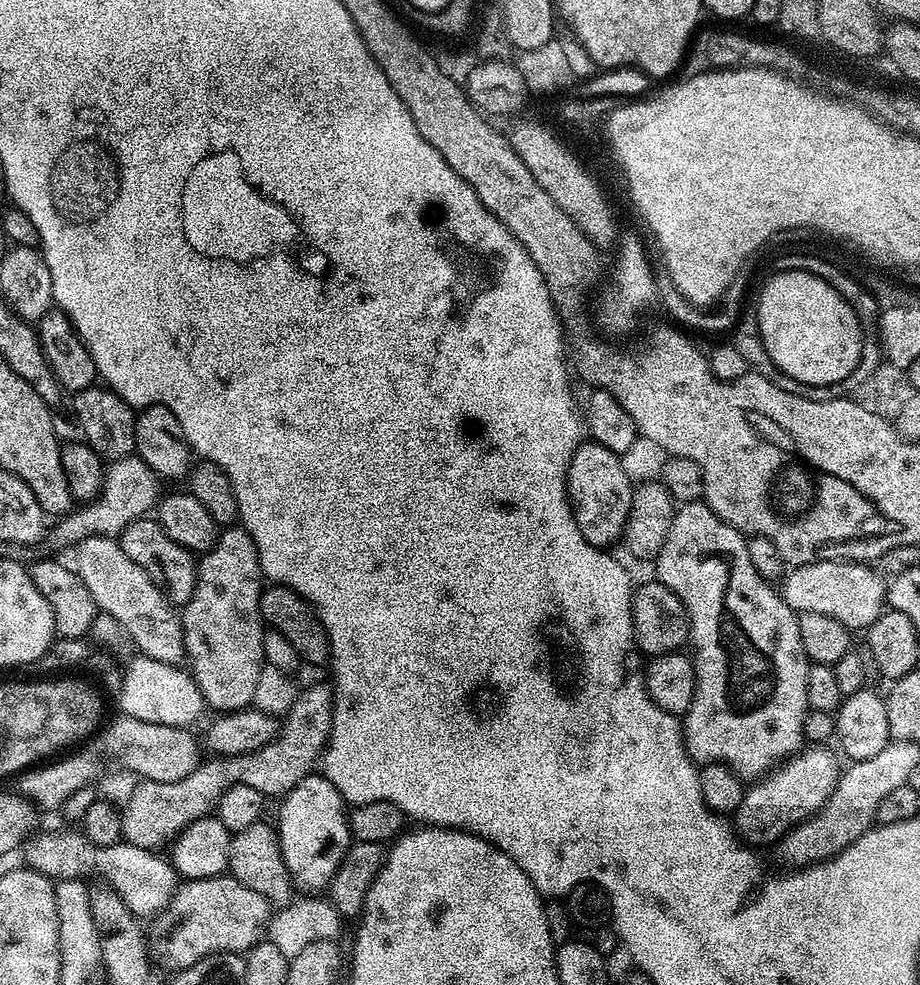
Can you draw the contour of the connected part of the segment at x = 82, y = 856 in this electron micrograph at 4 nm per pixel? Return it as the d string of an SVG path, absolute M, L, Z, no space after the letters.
M76 830L76 832L48 832L45 836L39 836L37 835L27 845L27 848L29 847L28 860L26 860L27 867L34 869L36 872L41 872L46 877L59 878L60 880L78 880L96 875L96 878L99 878L103 883L109 884L123 898L126 906L137 918L145 918L144 916L152 918L163 912L172 900L172 895L176 893L178 873L165 857L164 860L160 857L161 853L159 851L143 848L142 846L134 846L127 842L121 842L114 846L98 846L97 844L91 844L87 836L80 830Z

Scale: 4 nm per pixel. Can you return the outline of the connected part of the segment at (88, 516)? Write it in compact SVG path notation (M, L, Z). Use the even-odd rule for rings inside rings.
M133 454L120 460L113 460L107 465L104 473L104 485L95 500L85 503L84 508L73 511L67 518L60 518L56 524L47 529L46 544L52 548L68 548L82 542L91 536L119 537L126 526L134 521L147 517L155 509L162 495L162 481L159 476L142 462L140 457Z

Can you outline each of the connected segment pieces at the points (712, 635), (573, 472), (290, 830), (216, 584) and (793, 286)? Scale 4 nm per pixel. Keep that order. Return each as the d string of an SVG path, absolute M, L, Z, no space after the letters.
M703 502L680 504L676 510L676 517L670 522L670 534L666 534L666 542L662 542L662 550L654 561L655 579L665 584L674 594L678 594L680 601L688 611L688 634L690 637L690 652L692 664L696 668L696 689L694 698L690 702L687 712L682 717L684 730L684 748L697 765L724 764L732 769L741 780L755 782L761 776L767 776L773 768L801 751L804 739L804 716L810 711L806 698L806 678L810 661L806 650L802 646L802 634L798 634L797 613L784 601L783 595L776 592L769 581L763 580L750 563L750 550L748 541L734 526L730 526L714 510Z
M595 442L581 443L572 455L568 467L568 499L578 522L578 530L586 542L596 548L607 549L621 539L630 514L633 480L626 474L620 456Z
M313 774L302 778L302 782L291 788L279 804L280 853L293 885L299 891L301 888L300 892L304 894L323 893L332 883L342 858L353 843L352 834L348 831L349 813L346 811L346 802L327 776Z
M243 526L225 527L216 537L216 545L199 557L194 594L182 608L184 655L190 675L201 691L205 705L209 709L212 707L213 713L243 712L253 703L258 678L266 665L263 654L266 625L260 617L260 580L258 550L254 546L254 538L250 538Z
M791 268L788 272L773 272L773 276L761 286L760 301L756 304L756 328L760 331L765 354L782 375L800 384L824 388L827 384L842 383L859 366L860 355L864 352L865 329L854 310L846 298L842 298L842 294L838 294L838 290L834 290L834 286L830 286L830 282L822 276L797 268Z

